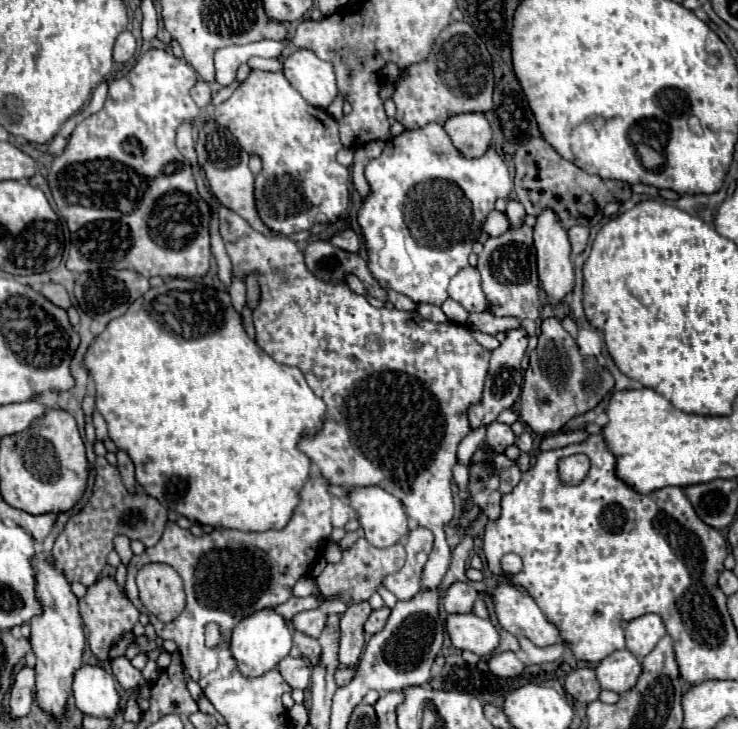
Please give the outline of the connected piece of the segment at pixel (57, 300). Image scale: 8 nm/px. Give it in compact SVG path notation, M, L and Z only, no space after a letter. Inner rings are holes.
M44 284L44 288L42 288L40 292L42 292L52 304L56 304L56 306L60 306L60 308L64 308L64 310L68 310L68 308L72 306L66 288L60 286L60 284Z

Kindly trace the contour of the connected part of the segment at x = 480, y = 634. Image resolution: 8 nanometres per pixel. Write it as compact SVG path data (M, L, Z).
M450 614L446 628L452 646L458 650L470 650L478 656L488 656L500 646L500 634L494 624L476 614Z

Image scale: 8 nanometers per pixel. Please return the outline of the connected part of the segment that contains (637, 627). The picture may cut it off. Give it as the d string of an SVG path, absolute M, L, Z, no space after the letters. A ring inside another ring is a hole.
M644 614L626 626L626 648L636 656L648 656L658 640L666 634L666 626L658 614Z

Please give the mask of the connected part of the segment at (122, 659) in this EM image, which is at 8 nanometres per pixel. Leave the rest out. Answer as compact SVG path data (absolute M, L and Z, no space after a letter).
M118 656L110 664L112 664L112 674L116 676L116 680L124 690L132 690L142 682L142 672L136 670L126 656Z

